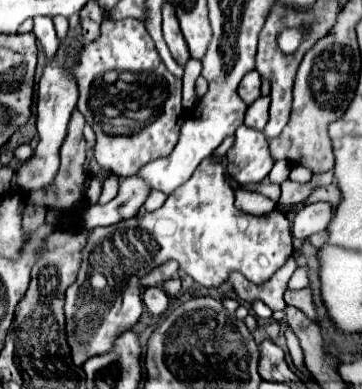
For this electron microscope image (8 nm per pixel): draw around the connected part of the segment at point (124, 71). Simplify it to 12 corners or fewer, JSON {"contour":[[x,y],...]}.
{"contour":[[107,18],[75,68],[95,160],[169,156],[181,80],[141,20]]}

